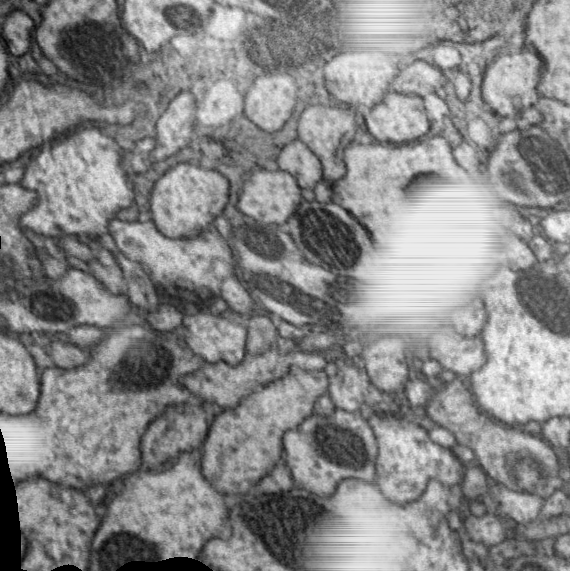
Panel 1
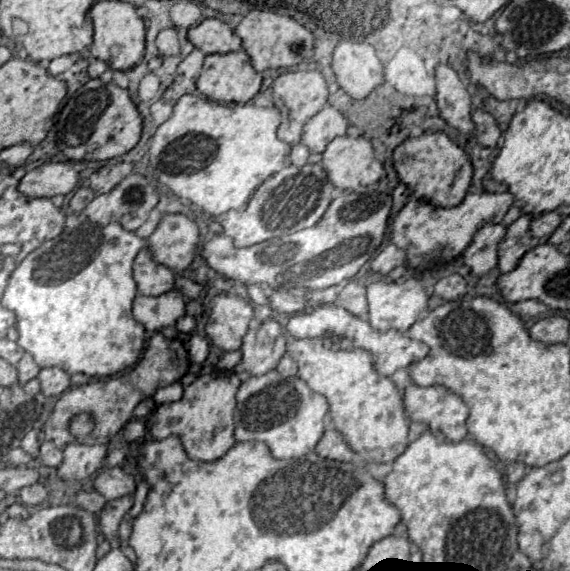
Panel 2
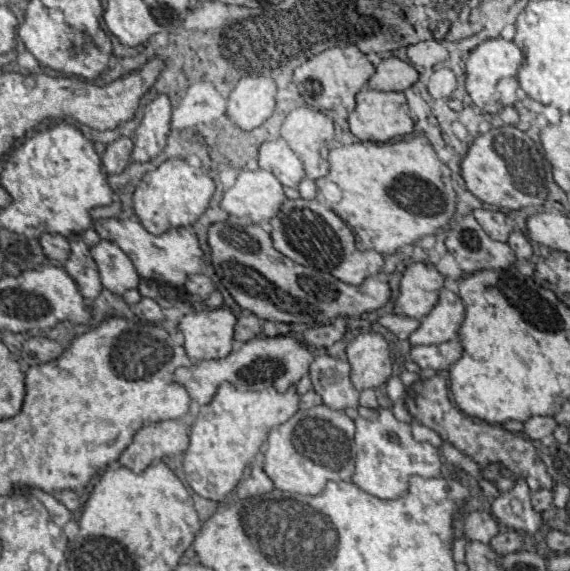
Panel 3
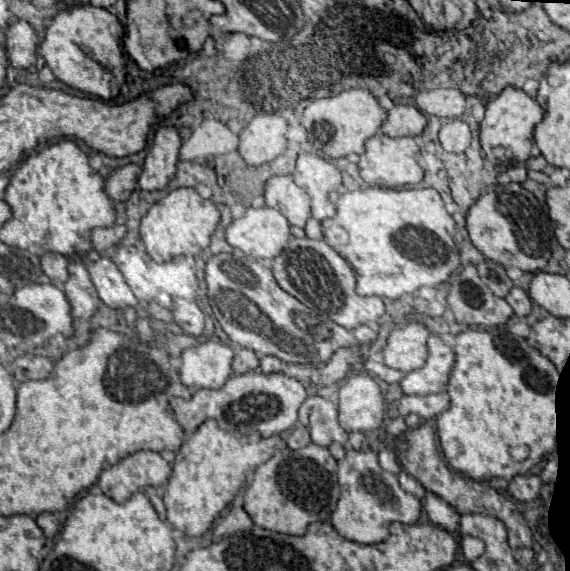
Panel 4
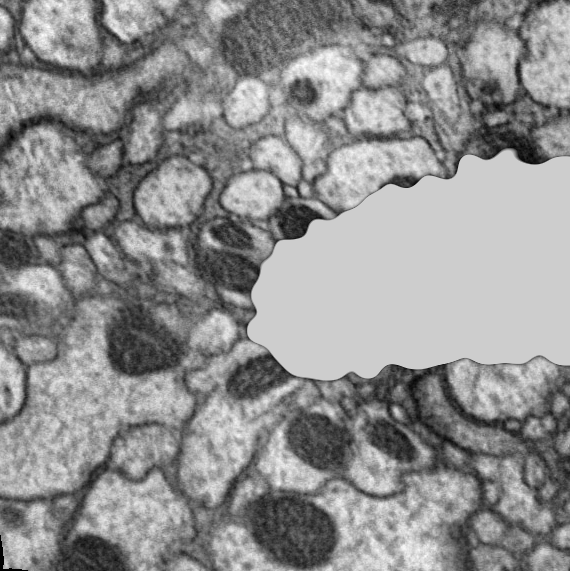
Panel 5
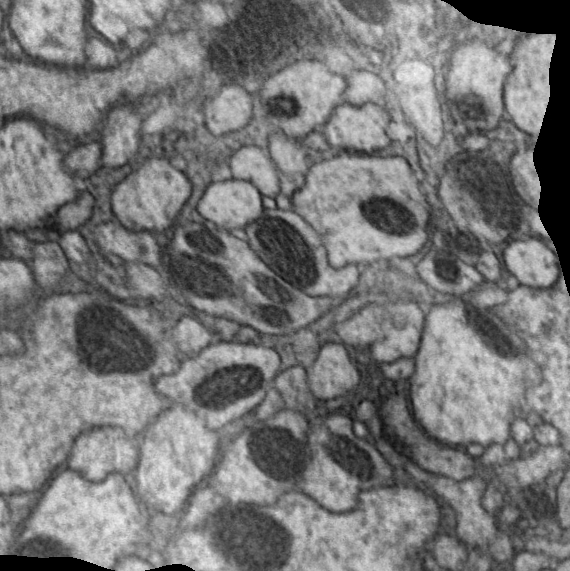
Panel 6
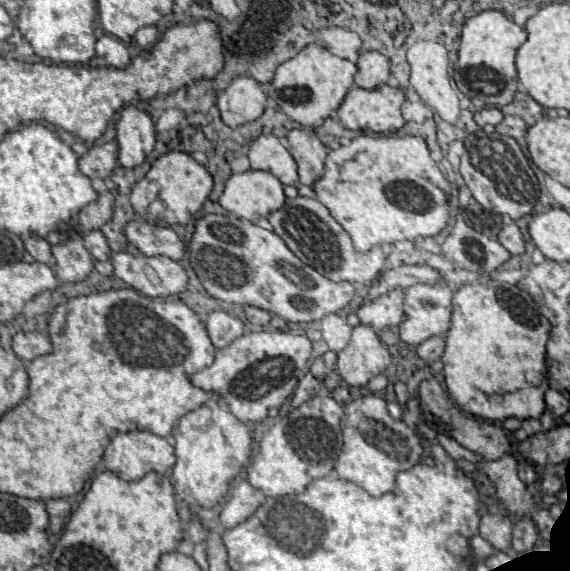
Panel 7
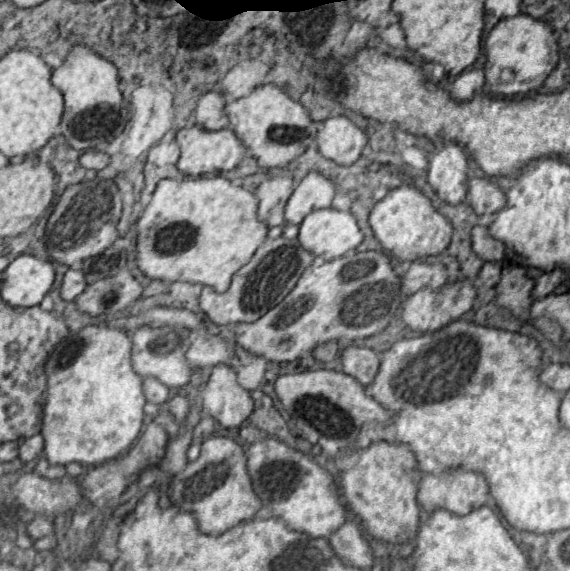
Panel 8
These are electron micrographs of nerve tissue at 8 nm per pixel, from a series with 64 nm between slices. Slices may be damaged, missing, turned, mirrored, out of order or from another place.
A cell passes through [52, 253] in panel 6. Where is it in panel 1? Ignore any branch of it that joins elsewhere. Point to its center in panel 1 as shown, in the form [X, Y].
[107, 268]

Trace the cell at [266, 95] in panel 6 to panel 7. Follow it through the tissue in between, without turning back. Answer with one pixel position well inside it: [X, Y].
[310, 88]

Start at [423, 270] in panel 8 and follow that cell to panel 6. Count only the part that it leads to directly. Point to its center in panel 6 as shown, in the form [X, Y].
[133, 247]

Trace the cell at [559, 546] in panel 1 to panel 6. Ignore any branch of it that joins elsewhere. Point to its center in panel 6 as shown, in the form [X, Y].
[527, 566]

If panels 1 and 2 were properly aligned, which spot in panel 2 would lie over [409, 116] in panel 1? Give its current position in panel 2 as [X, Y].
[216, 76]

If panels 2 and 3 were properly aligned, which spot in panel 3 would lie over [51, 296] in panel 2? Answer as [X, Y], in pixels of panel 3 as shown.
[547, 345]

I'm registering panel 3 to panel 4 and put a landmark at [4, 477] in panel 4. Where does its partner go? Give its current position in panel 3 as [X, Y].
[19, 461]

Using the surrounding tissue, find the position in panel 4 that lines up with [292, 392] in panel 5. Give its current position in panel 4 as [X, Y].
[281, 431]

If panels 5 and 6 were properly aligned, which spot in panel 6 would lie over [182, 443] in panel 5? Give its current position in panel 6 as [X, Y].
[144, 447]

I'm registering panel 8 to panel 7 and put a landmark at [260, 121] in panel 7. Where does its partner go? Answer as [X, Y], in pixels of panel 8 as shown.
[320, 160]

